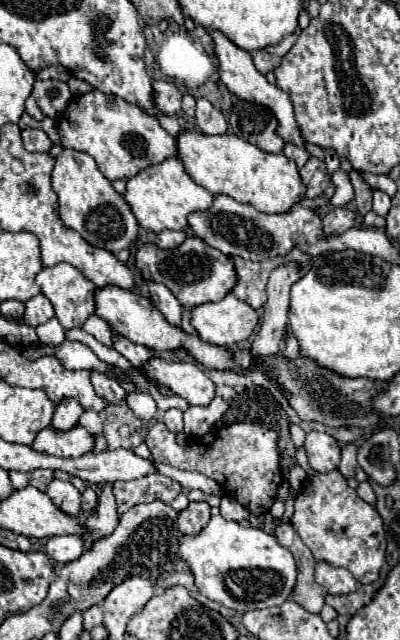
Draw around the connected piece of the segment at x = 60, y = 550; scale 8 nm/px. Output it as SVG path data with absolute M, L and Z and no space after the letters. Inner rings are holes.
M52 536L46 542L48 558L60 564L80 558L82 552L84 552L84 542L78 536Z

